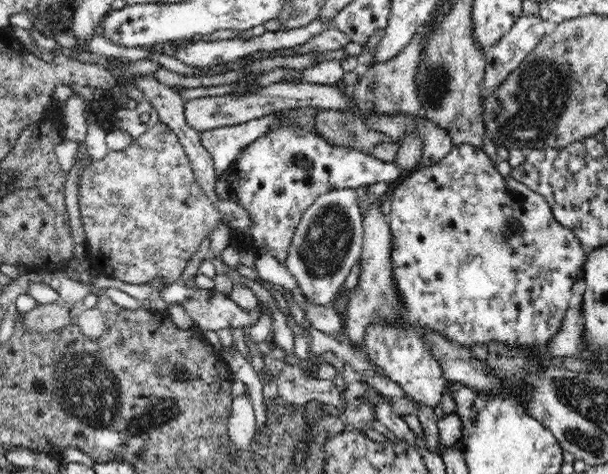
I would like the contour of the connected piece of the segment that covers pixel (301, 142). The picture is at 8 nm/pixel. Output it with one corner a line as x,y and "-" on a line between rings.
292,124
271,129
241,150
241,154
236,158
227,174
229,192
233,195
235,202
241,204
254,222
254,225
246,232
237,229
235,244
239,250
251,246
254,252
258,252
258,248
265,245
277,260
285,263
288,246
291,244
302,214
315,202
317,197
331,190
346,188
357,190
361,186
374,185
377,182
388,182
393,185
395,181
398,182
404,177
404,172
401,172
401,168
395,162
383,162
383,160
375,158
373,154
354,148
331,146
315,130
303,130
300,126
292,126

